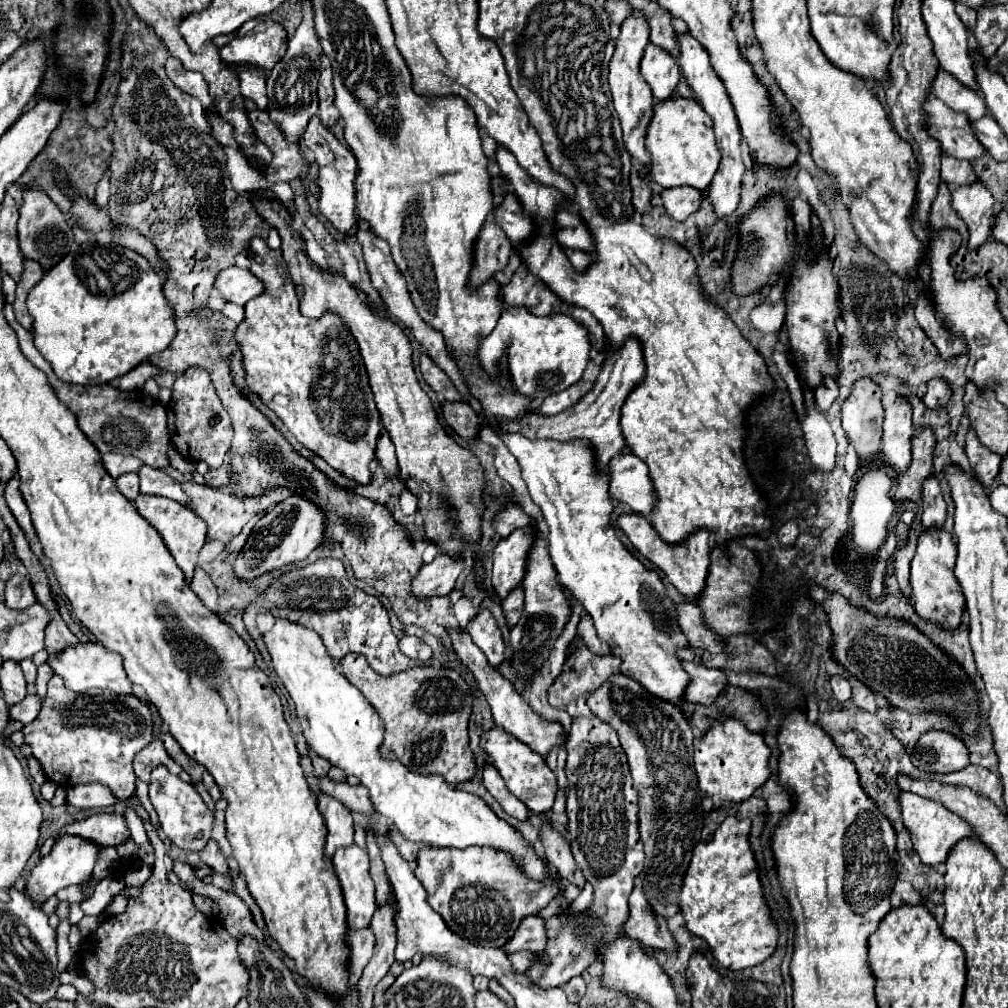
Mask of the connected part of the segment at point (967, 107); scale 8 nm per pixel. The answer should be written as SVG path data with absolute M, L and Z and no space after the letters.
M944 69L938 71L936 83L932 83L932 95L944 101L954 111L962 111L970 121L976 121L986 115L986 105L980 95L966 89L958 79L948 75Z

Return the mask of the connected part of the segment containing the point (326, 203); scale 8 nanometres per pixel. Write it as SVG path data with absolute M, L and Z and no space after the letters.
M314 115L314 117L312 117L312 123L308 123L308 127L306 127L306 131L304 131L304 141L306 141L308 149L314 151L314 155L316 155L316 165L320 167L320 197L318 197L320 213L322 213L340 233L348 233L348 231L358 223L356 197L354 197L356 159L354 159L352 151L348 151L348 147L344 147L344 145L320 123L320 117L318 117L318 115Z

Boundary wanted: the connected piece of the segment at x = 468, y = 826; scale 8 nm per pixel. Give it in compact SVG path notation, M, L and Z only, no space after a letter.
M278 619L276 625L264 633L264 643L272 655L274 671L296 705L296 717L310 749L344 769L346 775L358 777L370 791L374 809L392 819L406 839L432 847L464 849L478 845L508 851L530 879L544 879L548 871L544 859L540 859L534 847L530 847L514 827L508 827L506 821L498 819L480 797L450 787L440 775L412 773L400 761L384 759L380 755L384 723L378 711L340 673L316 631L290 623L288 619Z

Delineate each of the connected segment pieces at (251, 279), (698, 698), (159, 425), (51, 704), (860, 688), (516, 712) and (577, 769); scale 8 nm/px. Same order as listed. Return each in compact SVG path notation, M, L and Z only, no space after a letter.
M228 267L220 271L216 279L216 289L224 295L226 301L236 305L246 305L250 299L262 295L266 287L264 283L260 283L256 275L248 273L248 269Z
M682 663L682 665L684 671L690 675L686 703L710 705L728 687L726 673L722 669L708 669L698 663Z
M4 305L4 317L8 319L10 327L16 331L20 349L26 355L26 359L38 367L40 371L46 373L48 383L54 387L58 399L78 417L78 425L84 431L84 435L96 445L96 449L104 453L120 453L120 455L134 455L140 461L144 461L150 467L166 467L166 451L170 447L168 439L168 427L166 427L166 407L158 403L158 399L146 395L144 391L120 391L112 385L96 385L96 387L80 387L80 385L70 385L62 383L56 379L50 363L36 351L32 343L32 333L26 331L14 317L12 305Z
M60 675L48 681L48 693L38 717L22 729L24 741L42 763L48 781L64 789L78 783L100 781L112 789L118 801L130 799L134 793L132 761L136 753L152 741L152 731L150 707L138 697L114 695L114 691L108 689L74 693L64 687Z
M856 685L852 689L852 701L856 703L856 707L862 707L870 713L876 713L878 711L878 705L876 705L876 699L874 699L874 693L866 687L866 685Z
M456 627L456 631L448 631L448 635L450 635L450 639L452 639L452 647L454 647L458 659L472 671L472 675L474 675L474 679L476 679L480 691L484 693L486 701L490 703L492 715L494 715L494 721L496 721L498 727L502 727L504 731L512 733L516 739L520 739L522 743L526 743L530 749L534 749L534 751L540 753L542 757L546 757L552 747L564 743L562 725L556 723L556 721L548 721L548 719L544 719L542 715L534 713L534 711L530 709L528 701L516 691L516 687L514 687L508 679L504 679L492 665L486 663L486 655L472 643L470 635L468 635L464 629Z
M576 637L576 643L570 645L570 651L566 655L562 673L554 679L554 683L548 689L548 701L556 709L564 709L572 715L572 729L566 741L568 749L568 759L566 759L566 777L568 777L568 803L566 803L566 813L568 813L568 833L572 839L572 855L582 867L582 873L586 881L594 887L594 901L592 905L584 911L586 919L582 921L580 929L572 931L572 925L566 925L560 917L548 917L546 919L546 933L548 933L548 945L546 945L546 955L544 961L534 963L526 971L526 975L540 987L562 987L566 985L572 977L582 975L596 959L598 959L598 945L608 945L616 935L620 935L624 923L628 921L628 895L634 889L634 879L640 875L644 867L644 845L640 843L640 831L638 831L638 793L632 787L632 777L628 769L626 755L620 747L618 735L608 723L604 723L598 715L592 715L592 711L586 705L588 695L600 687L610 675L620 673L620 659L616 655L596 655L592 653L582 639Z

